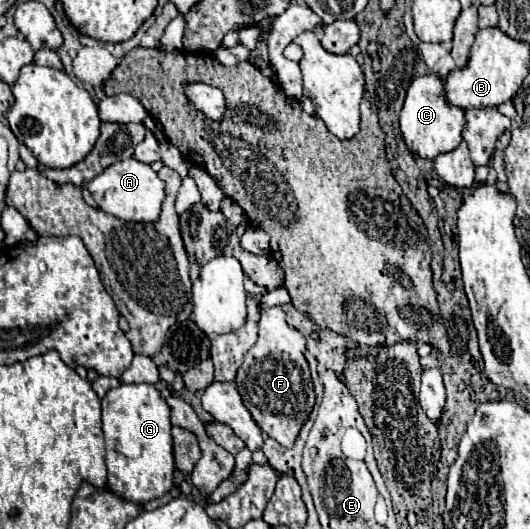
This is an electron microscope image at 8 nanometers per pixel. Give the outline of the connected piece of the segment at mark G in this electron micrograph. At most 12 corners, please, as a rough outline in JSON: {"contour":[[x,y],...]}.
{"contour":[[152,384],[102,398],[108,486],[172,488],[170,408]]}

